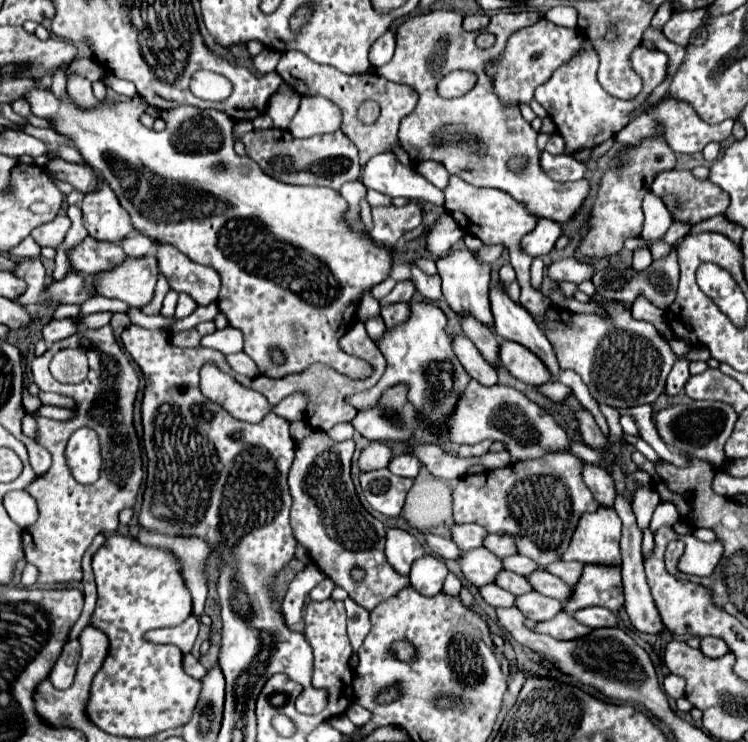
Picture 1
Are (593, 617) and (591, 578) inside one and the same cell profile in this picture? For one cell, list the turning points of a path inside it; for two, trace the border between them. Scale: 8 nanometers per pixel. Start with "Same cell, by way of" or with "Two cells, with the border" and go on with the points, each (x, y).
Two cells, with the border (573, 615), (577, 610), (581, 610), (581, 608), (593, 606), (602, 606), (617, 614)

